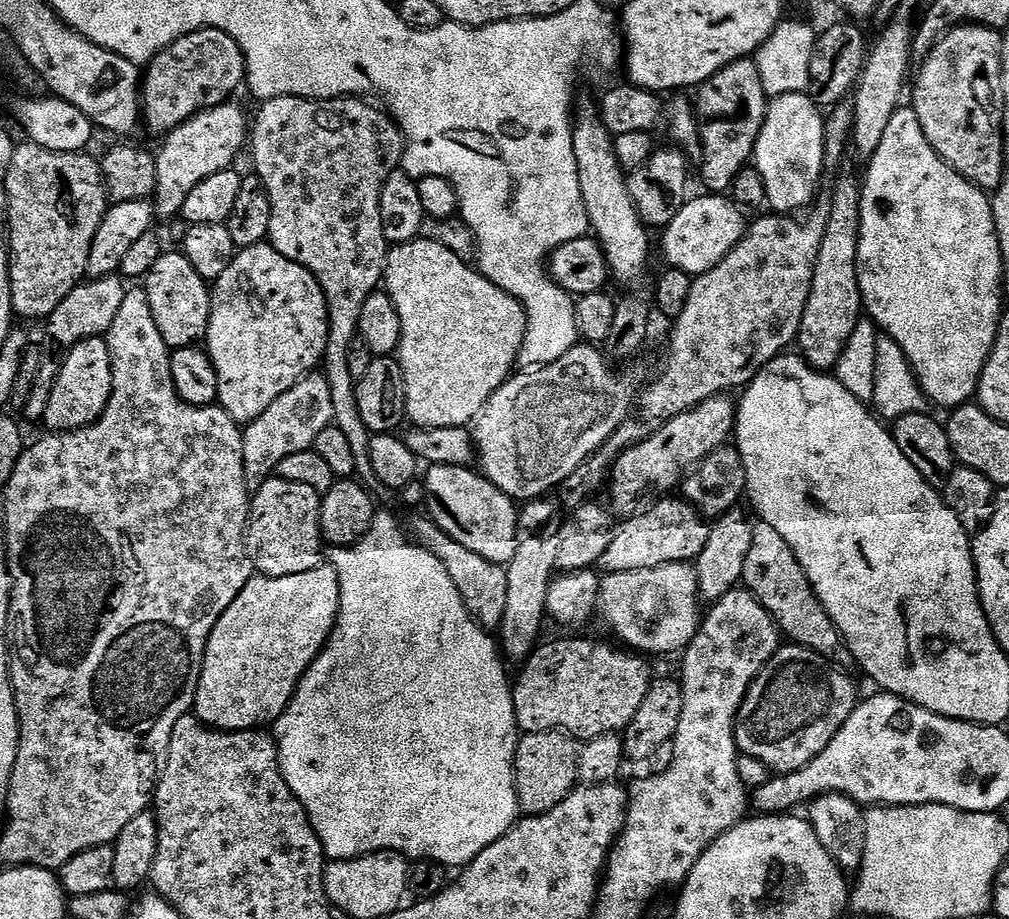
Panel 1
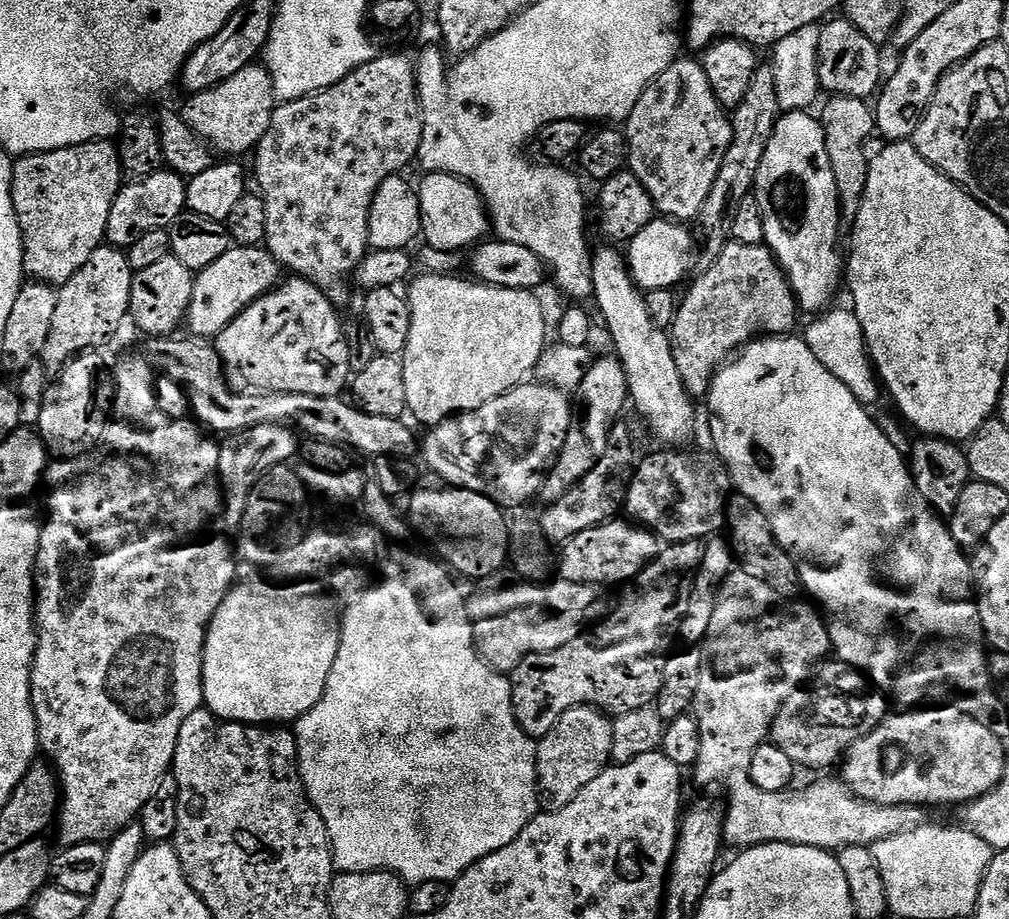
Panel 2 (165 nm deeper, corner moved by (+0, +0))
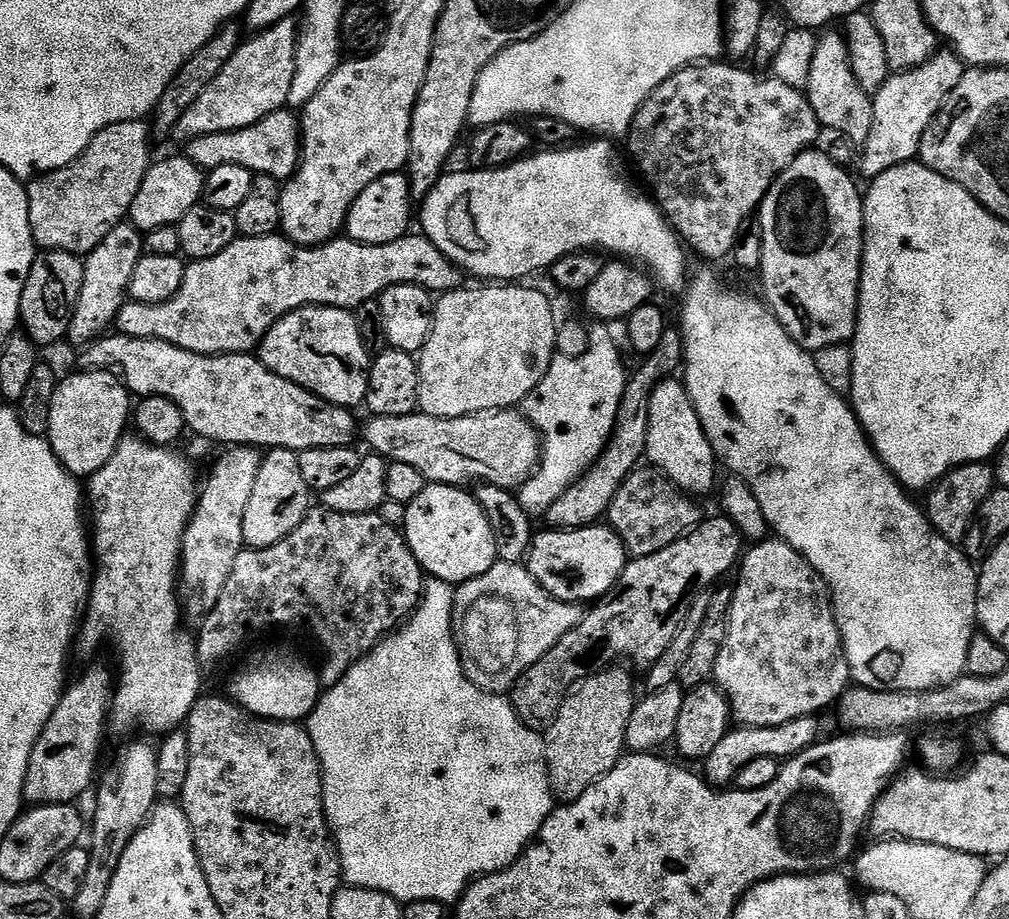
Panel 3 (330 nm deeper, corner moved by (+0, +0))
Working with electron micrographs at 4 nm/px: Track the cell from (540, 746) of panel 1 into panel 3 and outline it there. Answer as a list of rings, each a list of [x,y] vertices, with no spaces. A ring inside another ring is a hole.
[[[624,666],[605,668],[596,673],[590,679],[579,685],[564,700],[564,704],[558,710],[558,714],[552,719],[544,738],[544,757],[548,767],[548,777],[552,787],[553,797],[565,804],[573,804],[594,782],[598,782],[620,761],[620,757],[626,752],[626,726],[630,726],[630,714],[636,708],[638,695],[636,696],[636,684],[632,676]]]

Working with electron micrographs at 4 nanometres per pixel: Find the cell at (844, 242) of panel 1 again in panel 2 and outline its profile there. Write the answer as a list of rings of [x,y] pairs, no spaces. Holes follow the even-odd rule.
[[[832,96],[824,104],[824,113],[819,113],[819,122],[824,128],[826,154],[830,154],[830,170],[834,170],[834,186],[838,186],[840,210],[845,221],[855,220],[866,194],[866,178],[870,152],[864,147],[876,132],[874,108],[868,100],[853,96]]]

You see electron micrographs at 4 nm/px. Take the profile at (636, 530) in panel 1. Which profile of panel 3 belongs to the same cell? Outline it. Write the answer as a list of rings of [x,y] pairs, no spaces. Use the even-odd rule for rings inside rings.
[[[597,522],[587,528],[537,531],[526,557],[526,567],[556,600],[581,606],[602,599],[618,582],[630,559],[628,549],[613,528]]]

